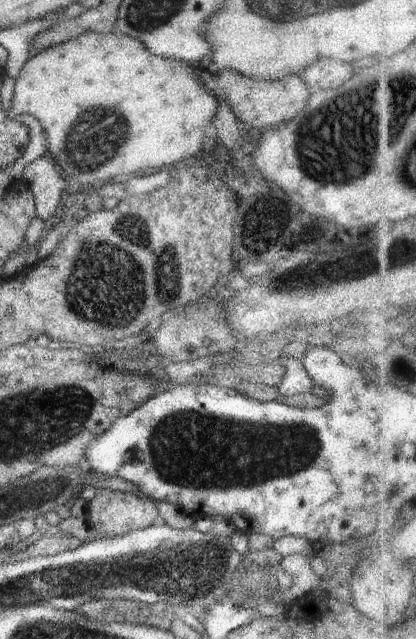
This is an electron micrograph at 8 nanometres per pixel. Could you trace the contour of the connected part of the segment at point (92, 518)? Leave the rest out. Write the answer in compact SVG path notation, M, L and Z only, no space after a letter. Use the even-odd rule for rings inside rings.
M110 488L98 489L98 494L86 503L85 519L87 524L102 537L119 537L129 532L148 528L160 521L156 501L141 492L122 492Z

